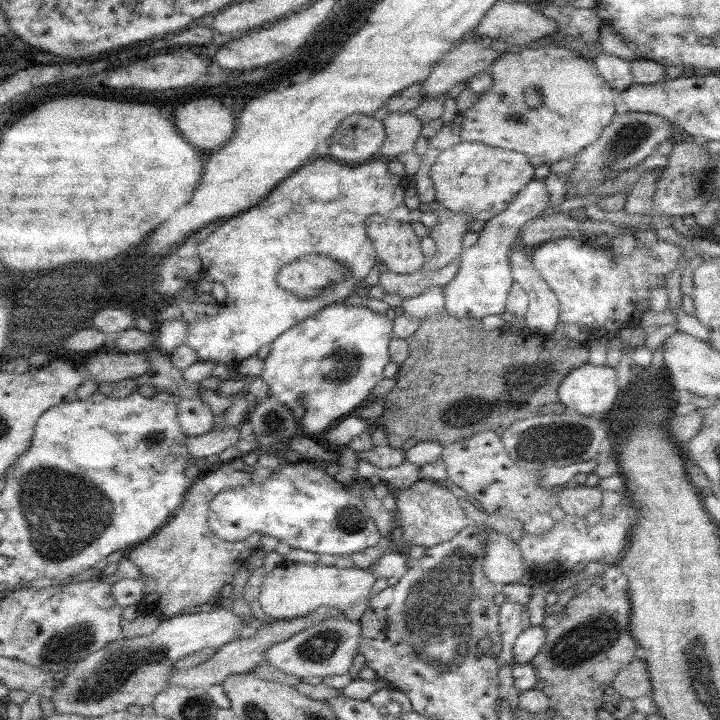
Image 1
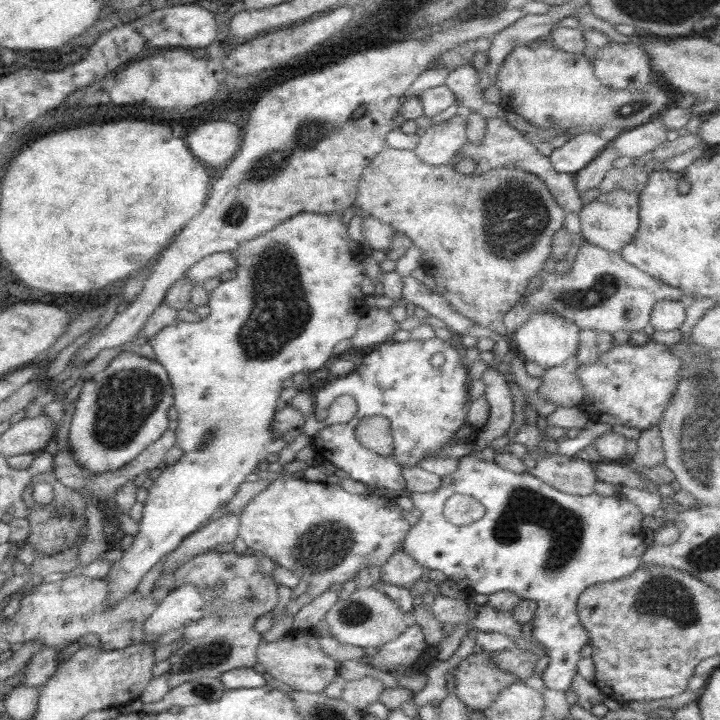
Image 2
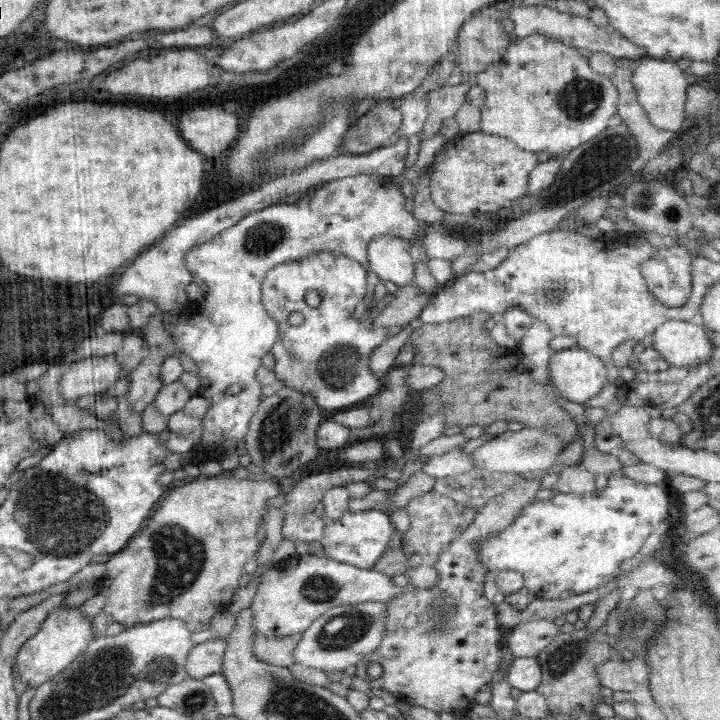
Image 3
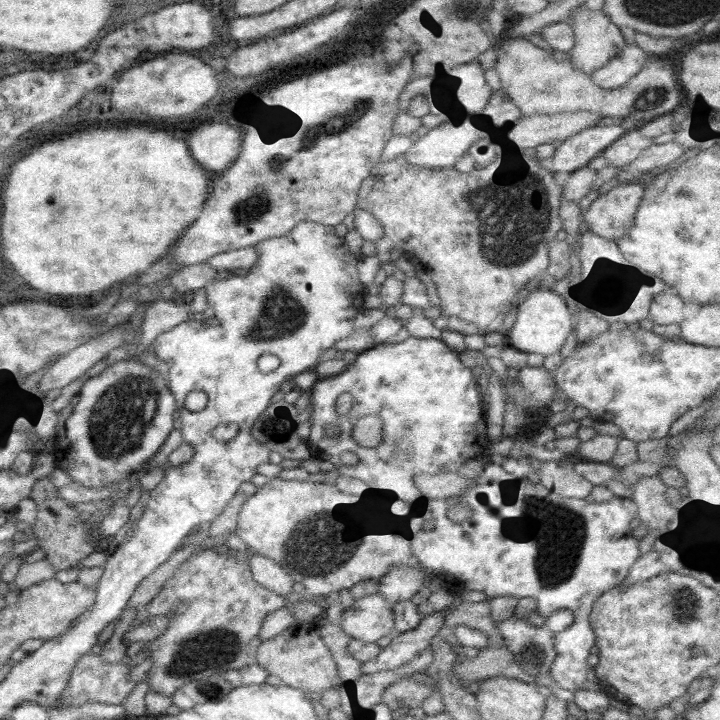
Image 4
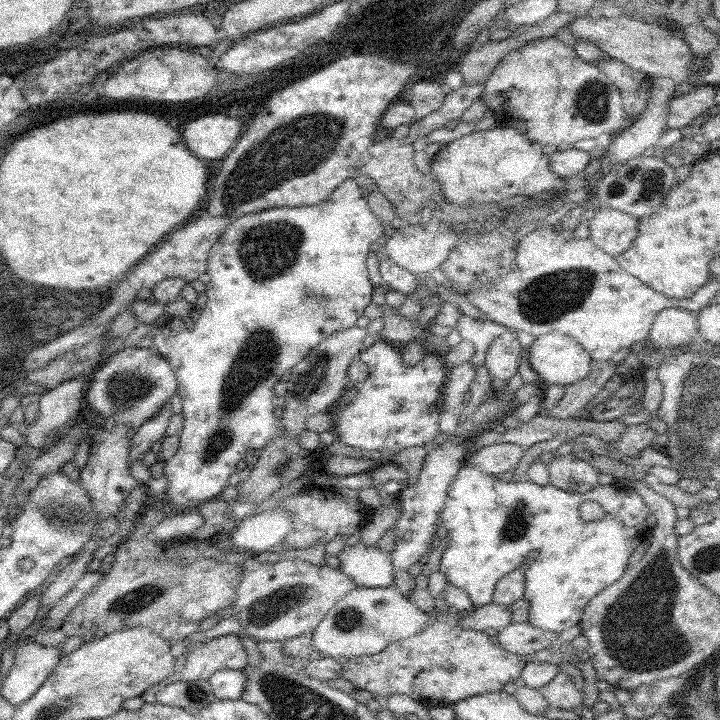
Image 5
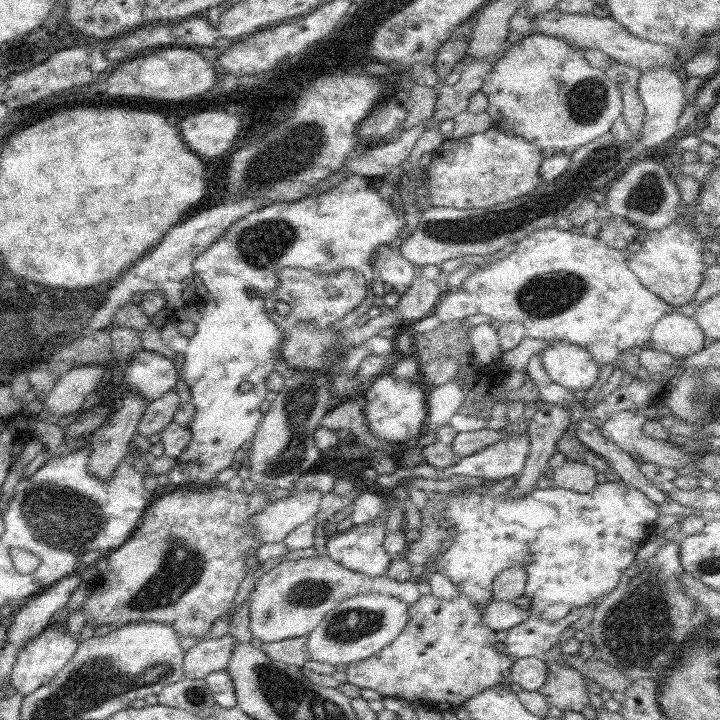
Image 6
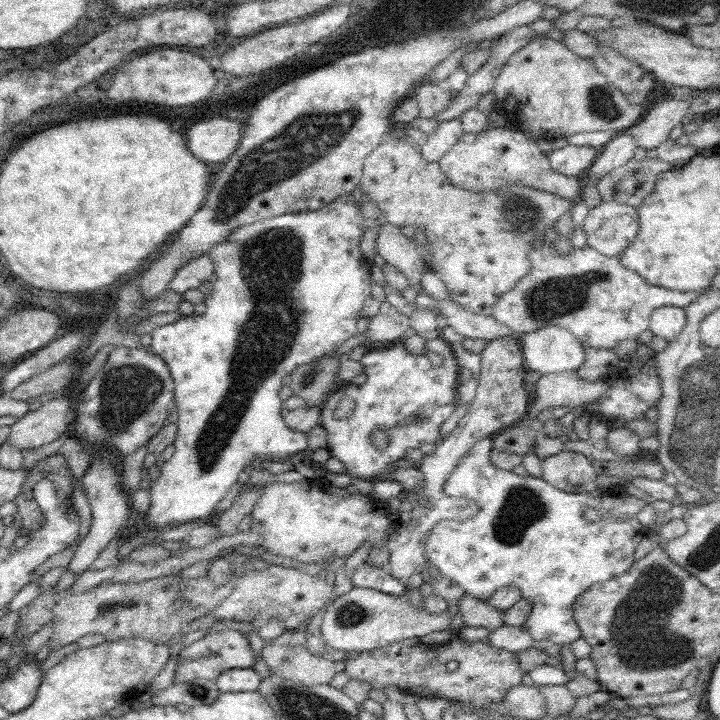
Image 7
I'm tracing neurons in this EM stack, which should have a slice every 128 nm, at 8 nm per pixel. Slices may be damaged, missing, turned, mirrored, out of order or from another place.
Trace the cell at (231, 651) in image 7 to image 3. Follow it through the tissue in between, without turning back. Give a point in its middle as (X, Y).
(204, 660)

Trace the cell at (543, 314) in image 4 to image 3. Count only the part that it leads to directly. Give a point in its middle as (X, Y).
(578, 376)

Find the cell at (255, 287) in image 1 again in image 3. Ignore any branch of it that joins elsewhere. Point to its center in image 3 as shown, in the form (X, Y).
(226, 334)

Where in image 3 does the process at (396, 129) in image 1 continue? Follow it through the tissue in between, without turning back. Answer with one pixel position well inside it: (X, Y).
(413, 108)

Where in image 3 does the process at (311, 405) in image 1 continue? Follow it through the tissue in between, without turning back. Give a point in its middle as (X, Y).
(327, 356)

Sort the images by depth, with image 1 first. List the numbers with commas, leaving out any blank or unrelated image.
1, 3, 6, 5, 7, 2, 4

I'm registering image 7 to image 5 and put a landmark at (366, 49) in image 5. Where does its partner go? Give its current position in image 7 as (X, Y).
(366, 49)

